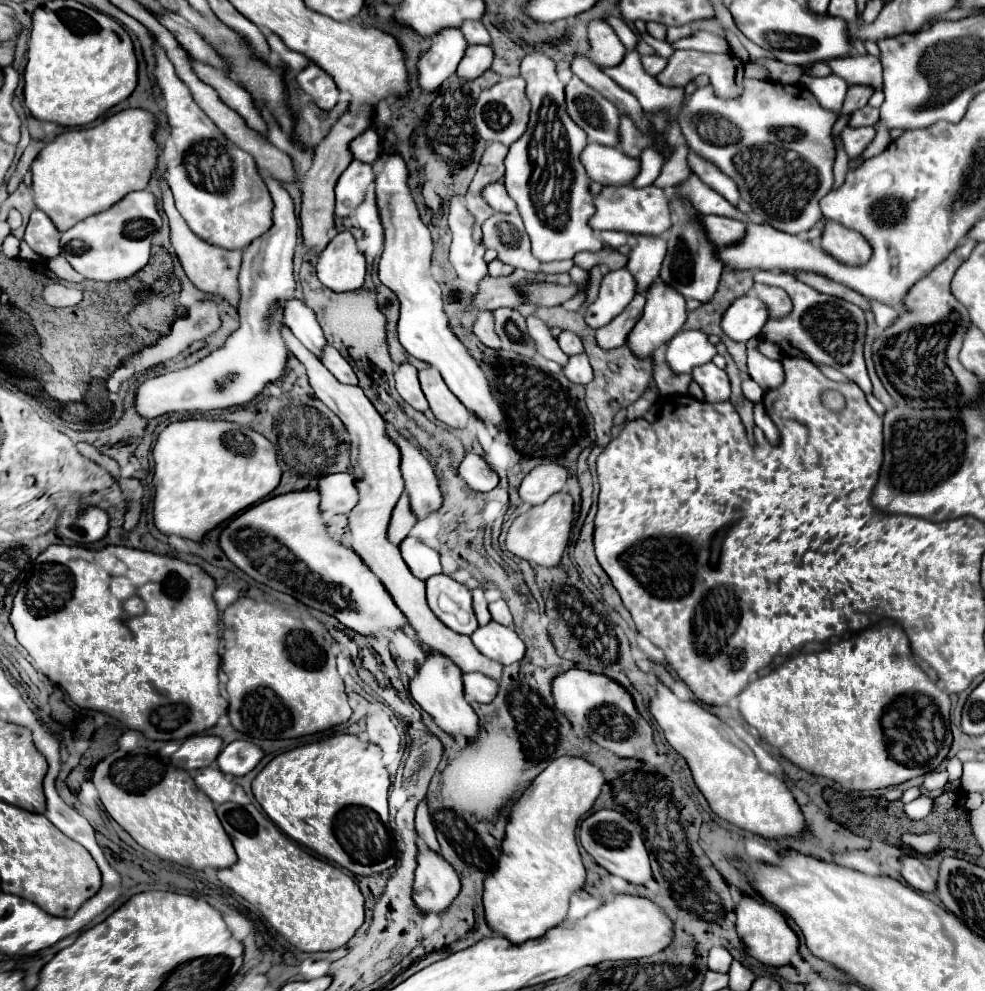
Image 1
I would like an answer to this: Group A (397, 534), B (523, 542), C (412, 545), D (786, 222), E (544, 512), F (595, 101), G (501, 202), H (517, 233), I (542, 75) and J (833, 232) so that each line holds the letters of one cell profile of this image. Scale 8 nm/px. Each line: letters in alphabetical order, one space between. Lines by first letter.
A
B E
C
D
F
G
H
I
J

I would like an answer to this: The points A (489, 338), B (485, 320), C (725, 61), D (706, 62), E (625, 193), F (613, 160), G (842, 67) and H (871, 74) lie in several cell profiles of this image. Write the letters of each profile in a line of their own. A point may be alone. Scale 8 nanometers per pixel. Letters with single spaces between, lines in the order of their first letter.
A B
C D
E
F
G H

